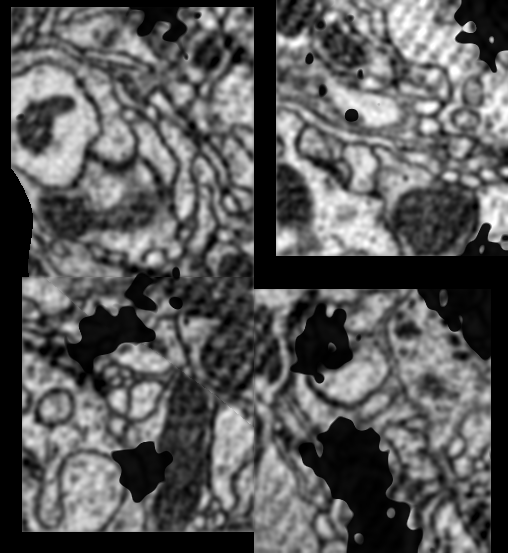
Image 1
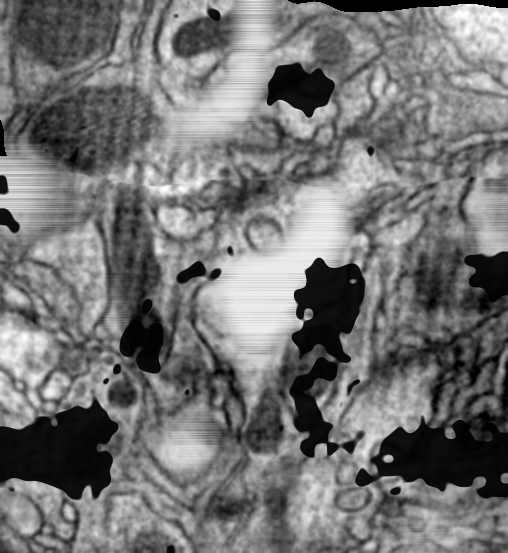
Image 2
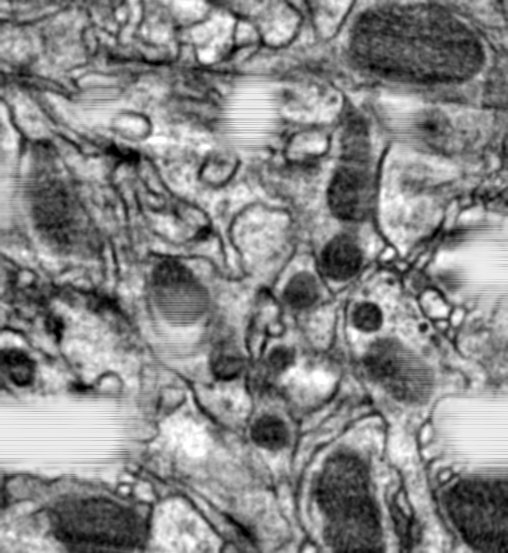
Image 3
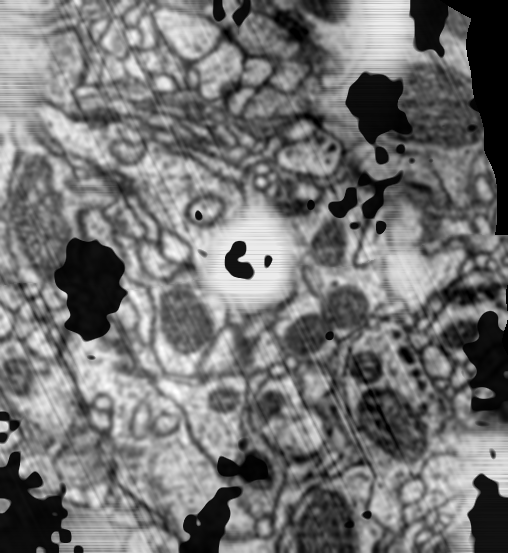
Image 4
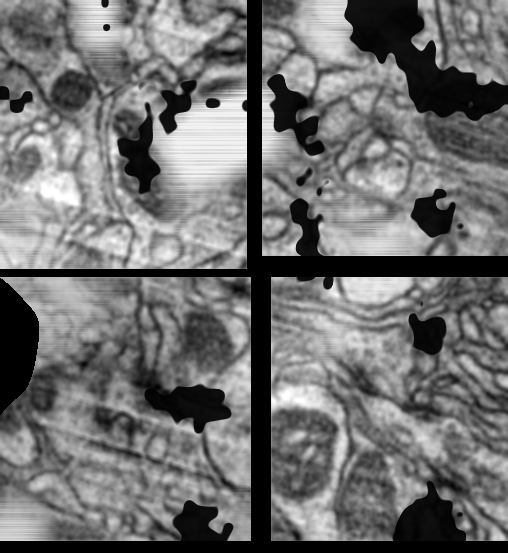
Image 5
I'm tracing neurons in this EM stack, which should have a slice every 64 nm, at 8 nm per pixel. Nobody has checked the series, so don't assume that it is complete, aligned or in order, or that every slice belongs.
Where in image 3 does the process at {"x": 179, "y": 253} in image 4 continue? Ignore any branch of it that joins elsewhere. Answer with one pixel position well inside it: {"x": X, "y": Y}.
{"x": 190, "y": 216}

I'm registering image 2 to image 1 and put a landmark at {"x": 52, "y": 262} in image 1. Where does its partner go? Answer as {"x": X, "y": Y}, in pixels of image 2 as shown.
{"x": 507, "y": 340}

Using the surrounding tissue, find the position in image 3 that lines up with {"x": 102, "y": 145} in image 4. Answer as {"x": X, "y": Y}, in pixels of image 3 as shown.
{"x": 105, "y": 122}

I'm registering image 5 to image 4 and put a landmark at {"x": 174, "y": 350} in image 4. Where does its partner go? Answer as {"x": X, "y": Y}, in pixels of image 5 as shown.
{"x": 195, "y": 371}

